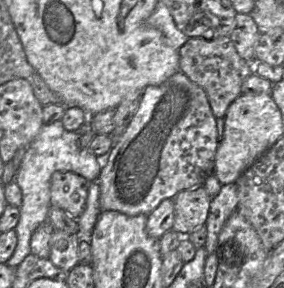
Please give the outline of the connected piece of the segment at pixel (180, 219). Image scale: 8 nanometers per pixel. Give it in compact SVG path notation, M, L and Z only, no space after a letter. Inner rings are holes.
M204 186L181 191L173 200L174 231L186 236L206 224L212 198Z

